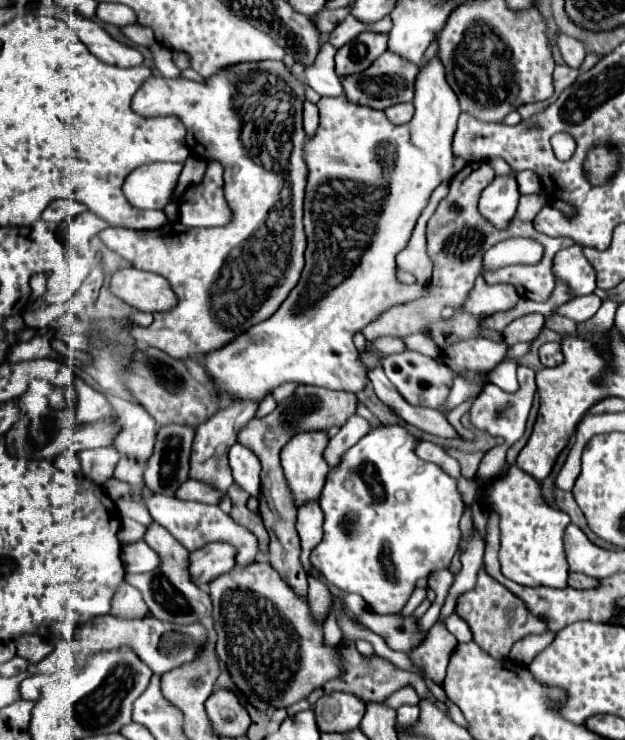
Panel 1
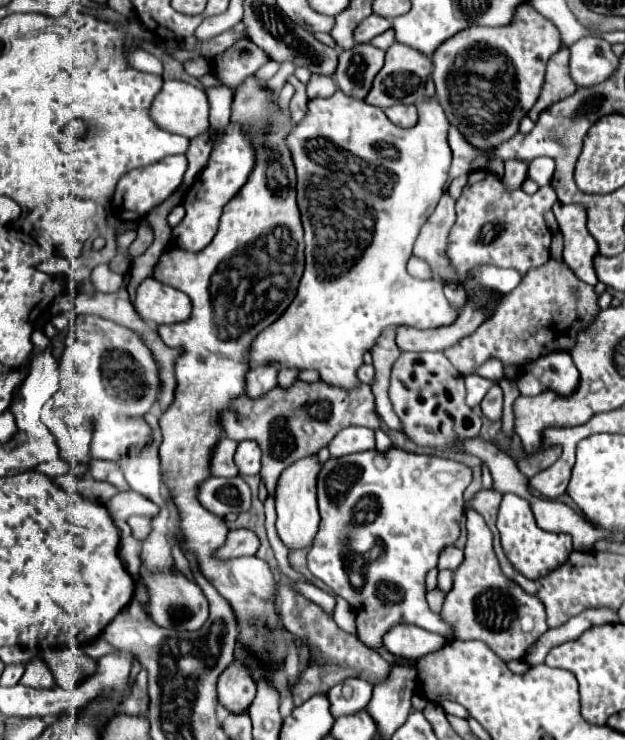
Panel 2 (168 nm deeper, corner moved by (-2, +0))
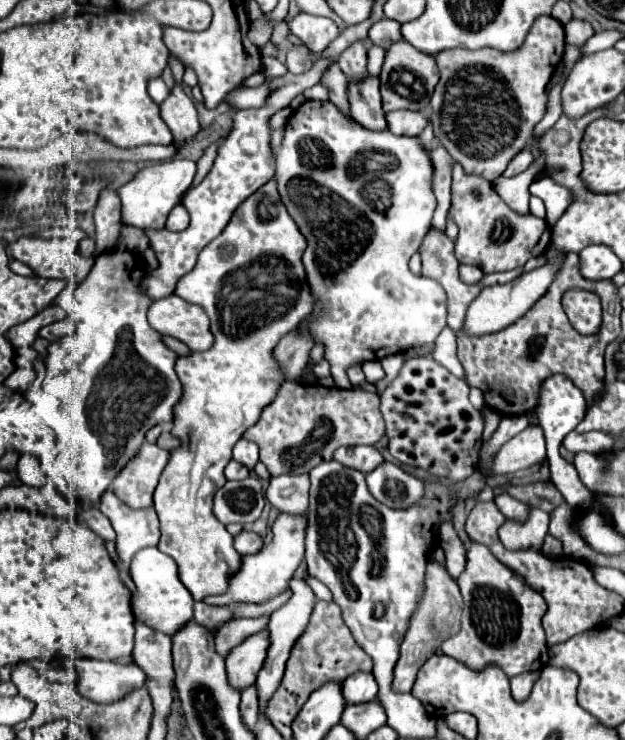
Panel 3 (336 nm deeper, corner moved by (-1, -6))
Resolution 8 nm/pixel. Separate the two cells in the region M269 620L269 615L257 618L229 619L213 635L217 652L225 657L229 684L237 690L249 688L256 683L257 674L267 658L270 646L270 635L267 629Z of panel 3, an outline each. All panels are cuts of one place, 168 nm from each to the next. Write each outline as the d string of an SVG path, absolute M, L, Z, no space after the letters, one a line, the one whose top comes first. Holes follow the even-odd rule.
M262 615L257 618L229 619L213 635L217 652L226 657L230 651L233 651L234 647L238 646L248 636L267 629L269 620L269 615Z
M269 630L251 634L225 657L229 684L237 690L255 685L270 646Z

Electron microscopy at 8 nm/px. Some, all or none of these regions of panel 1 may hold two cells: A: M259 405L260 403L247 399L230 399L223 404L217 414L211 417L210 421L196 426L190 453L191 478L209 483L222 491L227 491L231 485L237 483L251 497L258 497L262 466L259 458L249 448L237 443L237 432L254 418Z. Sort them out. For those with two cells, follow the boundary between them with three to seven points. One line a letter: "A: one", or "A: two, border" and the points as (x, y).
A: two, border (236, 443), (227, 452), (227, 463), (234, 482)

